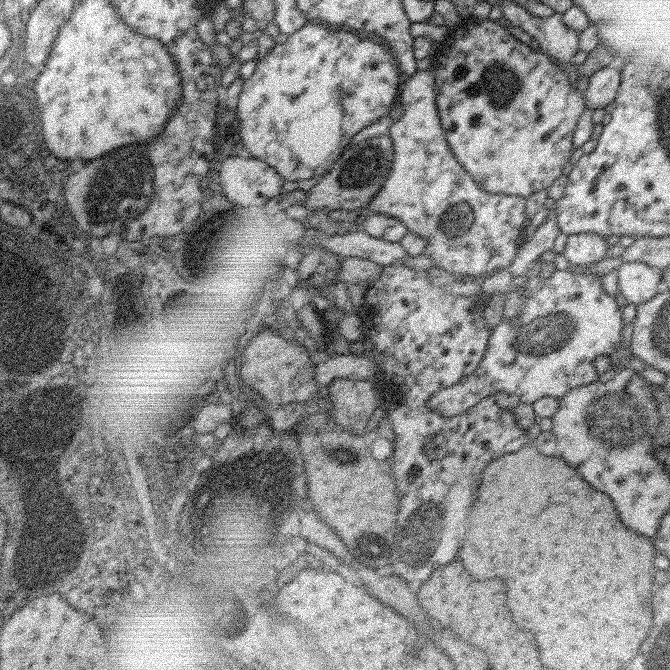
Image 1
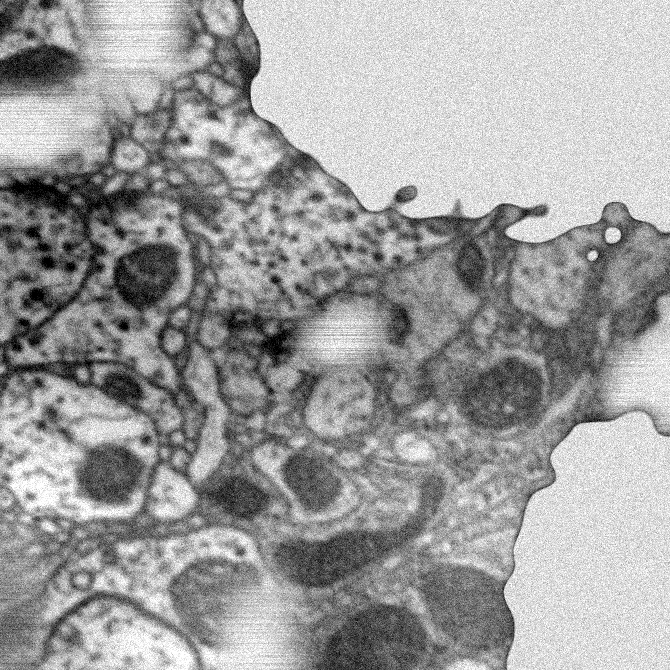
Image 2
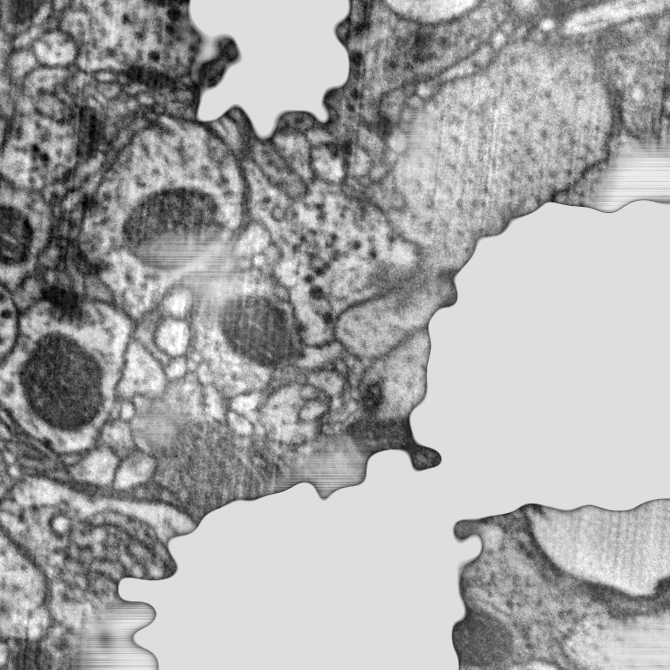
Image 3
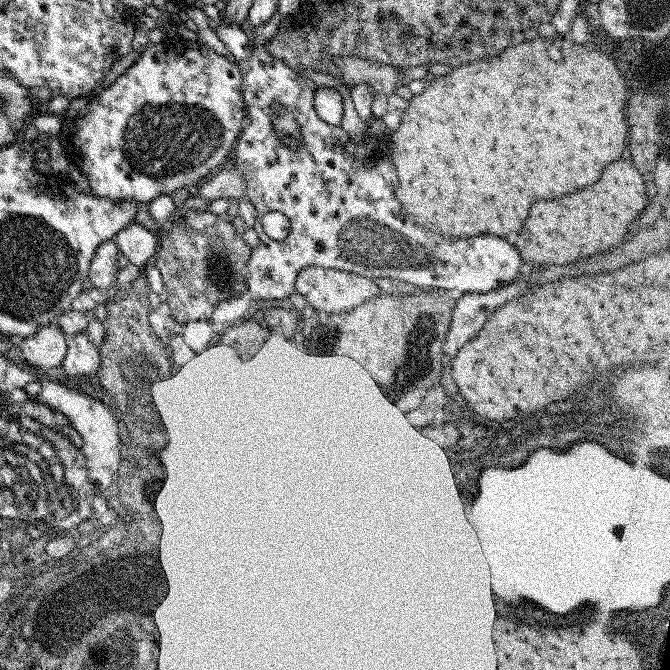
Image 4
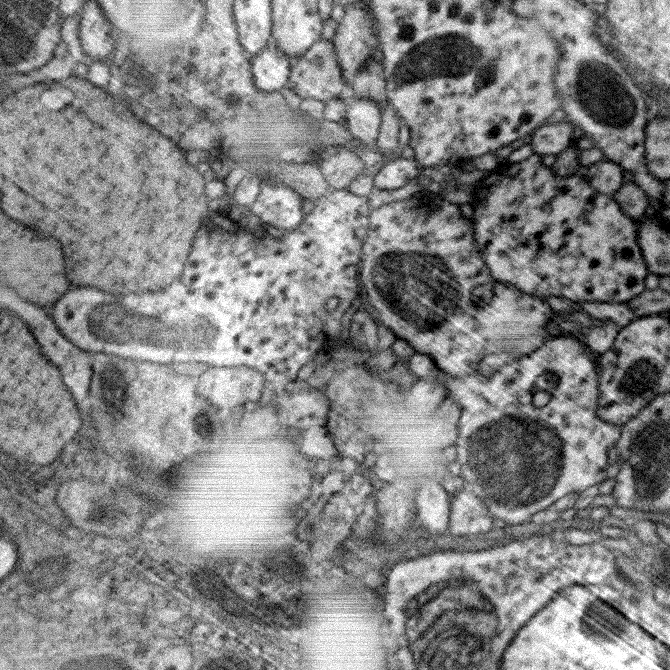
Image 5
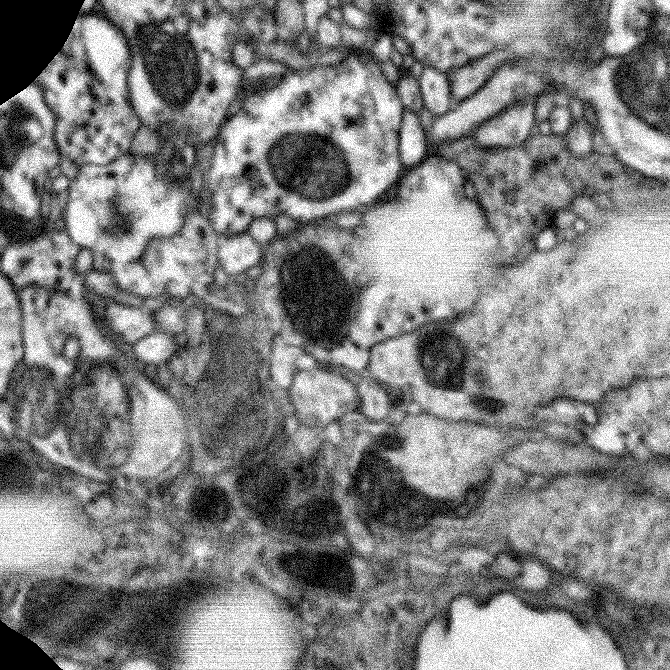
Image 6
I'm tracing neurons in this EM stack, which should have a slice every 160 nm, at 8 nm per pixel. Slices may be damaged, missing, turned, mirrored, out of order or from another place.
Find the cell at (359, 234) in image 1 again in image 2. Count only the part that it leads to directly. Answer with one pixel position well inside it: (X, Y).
(201, 376)

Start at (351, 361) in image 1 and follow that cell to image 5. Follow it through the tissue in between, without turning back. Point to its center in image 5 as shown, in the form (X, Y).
(262, 424)

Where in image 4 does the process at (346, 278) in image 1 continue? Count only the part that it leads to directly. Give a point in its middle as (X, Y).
(229, 183)

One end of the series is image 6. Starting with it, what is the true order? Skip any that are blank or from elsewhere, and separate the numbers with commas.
6, 3, 4, 5, 2, 1

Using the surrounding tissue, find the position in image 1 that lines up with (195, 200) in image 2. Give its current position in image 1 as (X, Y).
(507, 297)

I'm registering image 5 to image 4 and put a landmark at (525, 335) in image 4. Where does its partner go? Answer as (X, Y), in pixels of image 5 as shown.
(23, 378)

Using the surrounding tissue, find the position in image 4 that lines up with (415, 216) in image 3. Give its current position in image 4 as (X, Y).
(404, 192)

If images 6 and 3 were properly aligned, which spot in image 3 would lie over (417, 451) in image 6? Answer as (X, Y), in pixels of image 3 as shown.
(393, 402)

